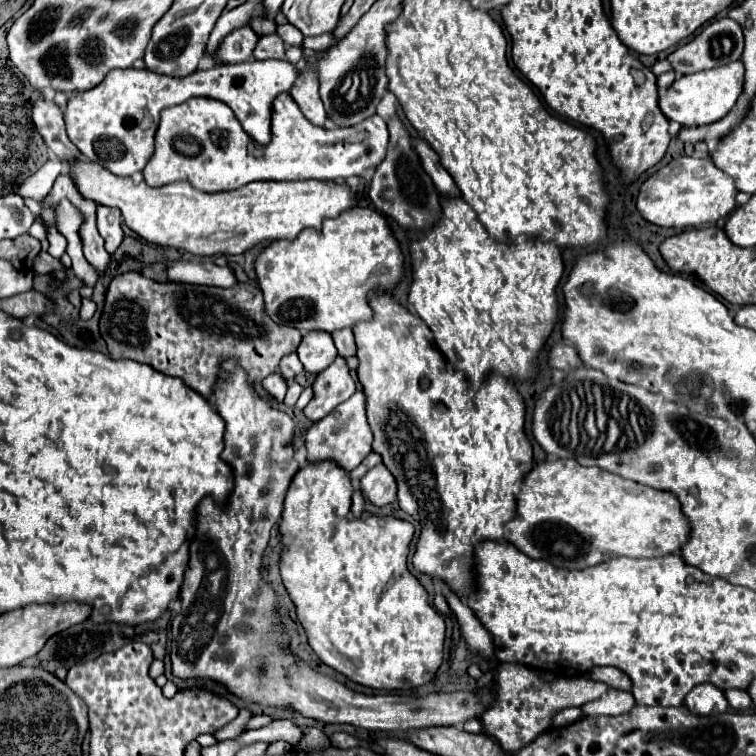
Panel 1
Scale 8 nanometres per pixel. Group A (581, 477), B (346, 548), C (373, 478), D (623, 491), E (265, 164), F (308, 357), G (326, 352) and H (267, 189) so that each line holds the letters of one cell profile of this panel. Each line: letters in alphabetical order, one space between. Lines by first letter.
A D
B
C
E
F G
H

